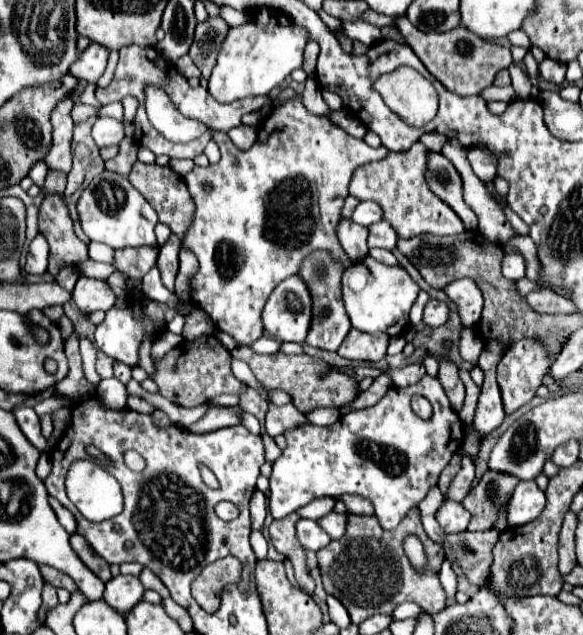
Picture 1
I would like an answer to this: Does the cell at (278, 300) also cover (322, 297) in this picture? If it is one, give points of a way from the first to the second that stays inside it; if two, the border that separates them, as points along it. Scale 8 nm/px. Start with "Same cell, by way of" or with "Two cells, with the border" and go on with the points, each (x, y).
Two cells, with the border (298, 274), (306, 283), (312, 299), (310, 331), (307, 333), (305, 341)

